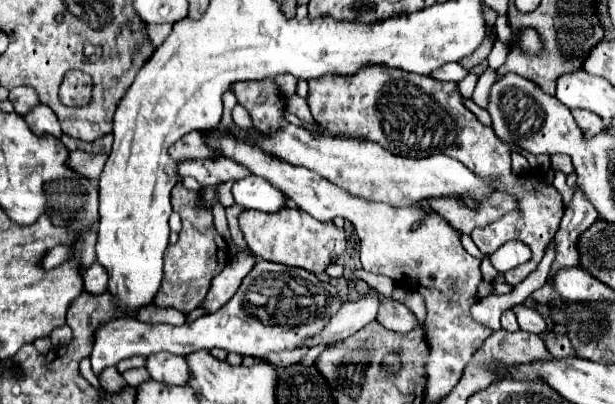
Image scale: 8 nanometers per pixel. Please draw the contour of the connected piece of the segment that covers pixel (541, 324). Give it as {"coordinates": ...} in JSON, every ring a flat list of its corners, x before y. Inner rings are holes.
{"coordinates":[[515,306,515,316,517,316,517,320,519,320,521,330,525,330,525,332,531,332,531,334,545,334,545,332,549,330,545,318,543,318,535,308]]}

